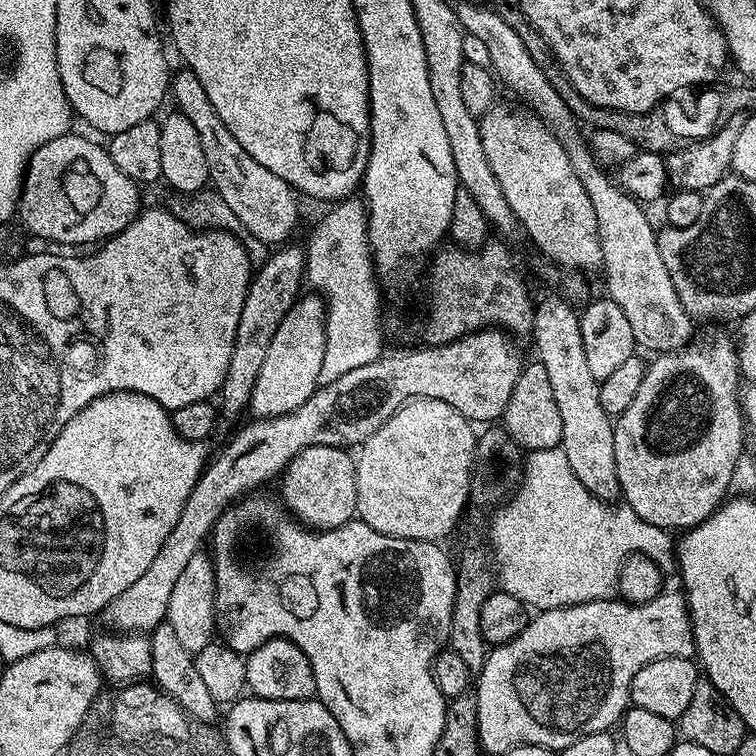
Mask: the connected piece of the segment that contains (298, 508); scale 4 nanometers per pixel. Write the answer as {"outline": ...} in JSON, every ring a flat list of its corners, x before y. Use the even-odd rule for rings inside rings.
{"outline":[[310,446,303,449,289,462,280,481,278,496,283,507,309,529,337,528,356,516,356,461,347,448]]}

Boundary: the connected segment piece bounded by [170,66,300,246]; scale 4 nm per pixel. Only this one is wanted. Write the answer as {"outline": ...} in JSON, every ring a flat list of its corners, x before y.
{"outline":[[186,66,181,72,171,77,170,96,176,99,175,107,194,125,198,139,202,141,202,154,206,154,208,163,208,179,211,187,220,195,222,202,234,210,234,218,242,222,244,232,264,244,280,246,289,239,288,235,296,228,296,219,300,216,300,208,296,205,297,193,278,174,270,174,262,162,254,162,246,150,242,150,242,142,226,130,226,122,218,118,214,106,210,106,210,98,206,98,206,89,202,82]]}

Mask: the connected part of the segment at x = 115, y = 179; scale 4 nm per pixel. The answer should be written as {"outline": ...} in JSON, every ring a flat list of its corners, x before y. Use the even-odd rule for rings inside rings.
{"outline":[[76,135,54,138,54,142,46,142,29,158,26,186,20,190,18,220,30,235,40,240,95,245,117,236,140,215,142,188,114,166,103,143,95,144]]}

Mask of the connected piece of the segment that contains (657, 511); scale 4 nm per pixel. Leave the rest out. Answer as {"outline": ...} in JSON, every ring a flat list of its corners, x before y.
{"outline":[[716,336,709,344,692,342,685,348,675,352,661,352,655,357,653,364,649,363,644,369,642,386,638,386,638,394,634,394,634,402,626,406,626,410,614,424,614,466,618,466,618,482,623,503,638,514,646,522,659,528,669,530,687,530,702,523,720,507,722,501,729,495,732,487,732,475,741,452,745,451,744,436,746,437,746,423,744,409,741,407,741,397,736,394,736,383,741,383,740,366,736,362,736,344,728,336]]}

